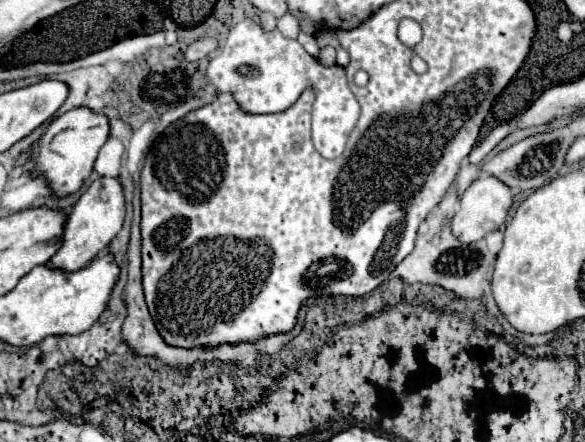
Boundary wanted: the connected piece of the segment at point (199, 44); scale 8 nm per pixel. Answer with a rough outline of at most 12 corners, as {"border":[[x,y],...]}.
{"border":[[215,38],[193,42],[187,52],[187,62],[207,58],[219,48]]}

